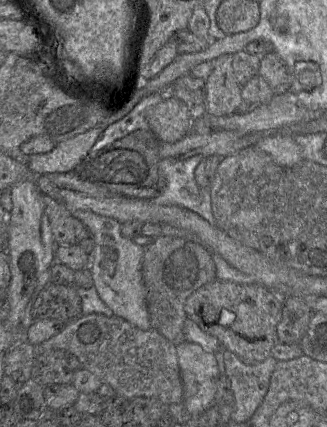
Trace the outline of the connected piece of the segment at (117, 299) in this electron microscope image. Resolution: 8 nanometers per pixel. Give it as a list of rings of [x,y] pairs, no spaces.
[[[85,210],[71,211],[71,214],[93,235],[95,247],[90,254],[89,269],[100,299],[112,310],[114,316],[126,320],[141,330],[151,329],[142,276],[143,246],[124,237],[121,233],[121,223],[113,218]]]

